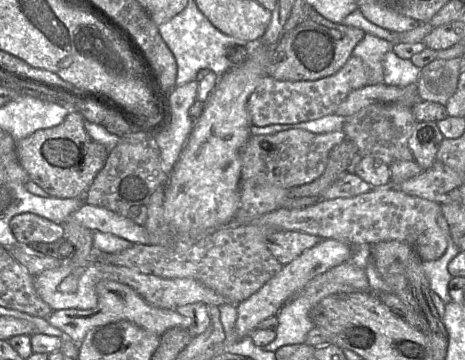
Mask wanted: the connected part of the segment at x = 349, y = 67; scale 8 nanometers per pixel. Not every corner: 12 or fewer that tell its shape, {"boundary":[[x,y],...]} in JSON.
{"boundary":[[351,56],[314,81],[265,75],[249,96],[257,127],[334,115],[367,81]]}

